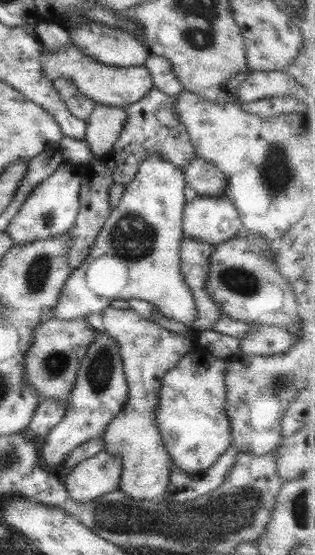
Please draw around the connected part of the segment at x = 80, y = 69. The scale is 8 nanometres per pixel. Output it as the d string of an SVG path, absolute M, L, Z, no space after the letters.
M72 44L64 47L64 49L43 49L43 52L43 72L51 82L55 79L68 80L84 96L98 104L119 107L134 104L134 102L142 100L154 88L150 71L145 66L115 67L114 65L106 65L96 61L94 57L82 53L80 48Z

